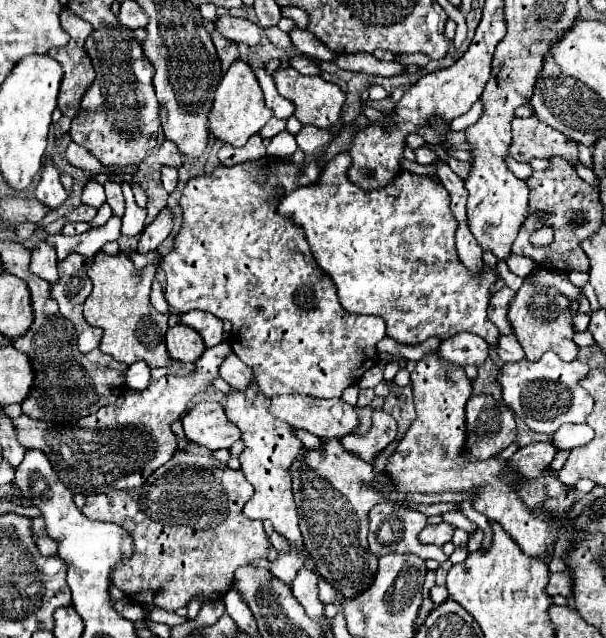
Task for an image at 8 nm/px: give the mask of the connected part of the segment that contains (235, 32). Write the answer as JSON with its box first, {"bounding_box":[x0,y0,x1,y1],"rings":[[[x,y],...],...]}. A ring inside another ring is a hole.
{"bounding_box":[214,16,262,46],"rings":[[[218,16],[214,20],[216,32],[222,34],[226,40],[236,44],[248,44],[256,46],[260,42],[262,28],[246,18],[234,18],[234,16]]]}

